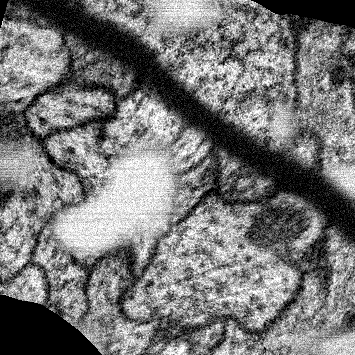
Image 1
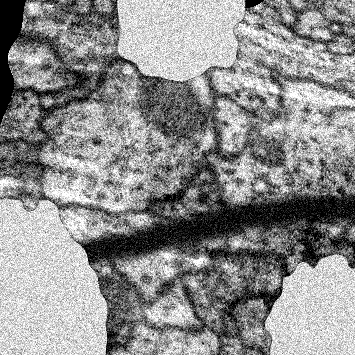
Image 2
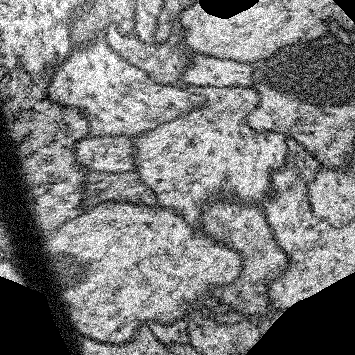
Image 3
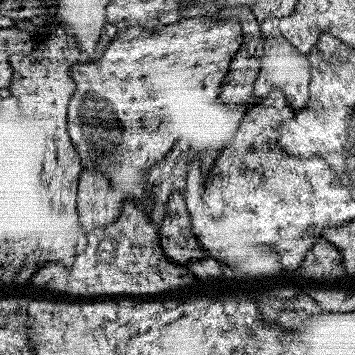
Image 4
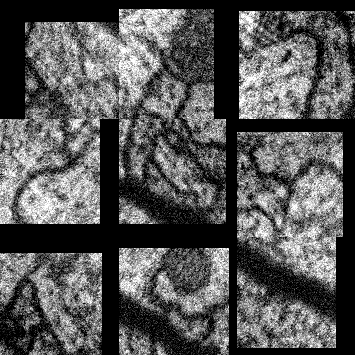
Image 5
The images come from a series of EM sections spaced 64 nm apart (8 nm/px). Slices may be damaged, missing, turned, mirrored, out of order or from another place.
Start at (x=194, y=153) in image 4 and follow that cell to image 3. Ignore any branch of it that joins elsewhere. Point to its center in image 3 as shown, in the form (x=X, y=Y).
(x=245, y=292)

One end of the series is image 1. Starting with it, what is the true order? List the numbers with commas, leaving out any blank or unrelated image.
1, 3, 5, 2, 4

